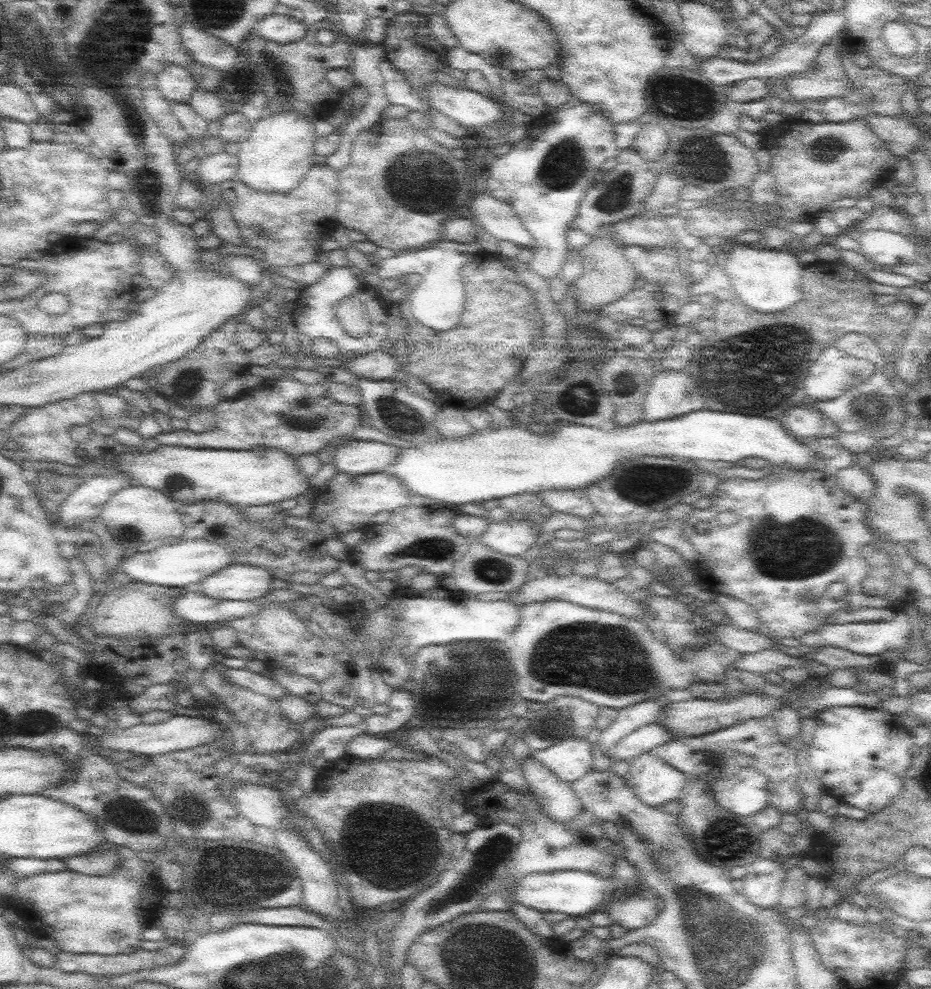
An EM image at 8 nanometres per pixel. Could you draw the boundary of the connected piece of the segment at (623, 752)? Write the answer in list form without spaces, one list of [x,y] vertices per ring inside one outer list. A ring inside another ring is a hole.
[[[660,721],[646,725],[641,729],[629,734],[626,739],[620,740],[610,753],[612,764],[621,760],[634,760],[642,753],[648,753],[658,746],[668,744],[672,740],[677,740],[678,736],[672,735],[666,725]]]

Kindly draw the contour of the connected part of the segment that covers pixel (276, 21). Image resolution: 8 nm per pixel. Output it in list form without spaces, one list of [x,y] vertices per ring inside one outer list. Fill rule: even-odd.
[[[272,14],[263,20],[260,20],[255,26],[256,34],[267,41],[275,44],[289,44],[302,41],[307,34],[303,22],[299,22],[292,16],[283,16],[282,14]]]

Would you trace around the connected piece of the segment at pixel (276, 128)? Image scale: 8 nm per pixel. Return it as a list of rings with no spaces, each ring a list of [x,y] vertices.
[[[298,112],[267,114],[252,126],[250,135],[240,143],[236,178],[254,190],[290,192],[305,179],[314,166],[315,124]]]

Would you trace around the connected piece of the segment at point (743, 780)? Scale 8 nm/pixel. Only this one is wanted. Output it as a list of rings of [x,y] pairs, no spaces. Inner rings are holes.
[[[754,767],[740,769],[736,775],[712,782],[712,797],[722,809],[750,817],[768,806],[770,779]]]

